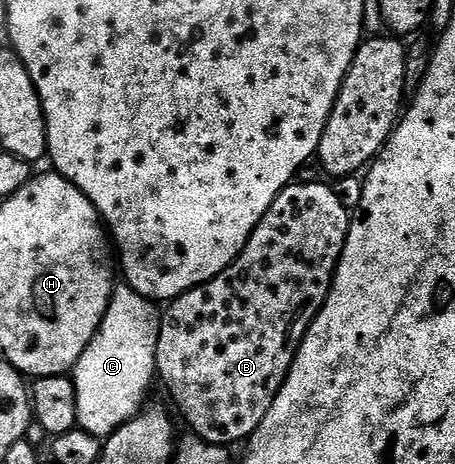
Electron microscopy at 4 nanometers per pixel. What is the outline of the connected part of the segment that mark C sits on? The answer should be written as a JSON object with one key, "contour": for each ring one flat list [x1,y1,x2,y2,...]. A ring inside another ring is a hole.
{"contour":[[128,285,114,286,113,296,105,310,103,321,99,325,99,329,95,333,95,337,91,337,91,345,87,345,87,349,83,349,83,357,79,357,79,361,73,367,71,378,73,380,73,389,75,391,75,405,77,406,77,427,80,430,91,433,96,439,102,441,109,438,113,432,117,431,127,421,131,421,136,415,141,414,143,408,146,406,145,398,149,395,149,390,153,387,153,379,155,383,155,376,157,375,157,329,159,326,159,311,150,300,143,298,135,288]]}

